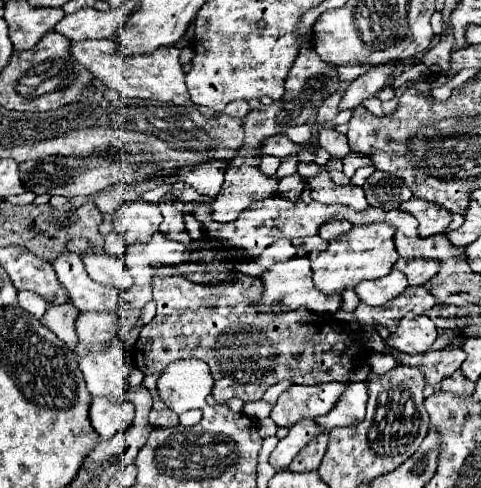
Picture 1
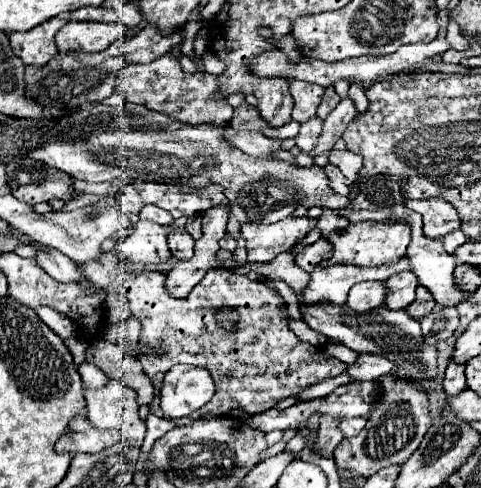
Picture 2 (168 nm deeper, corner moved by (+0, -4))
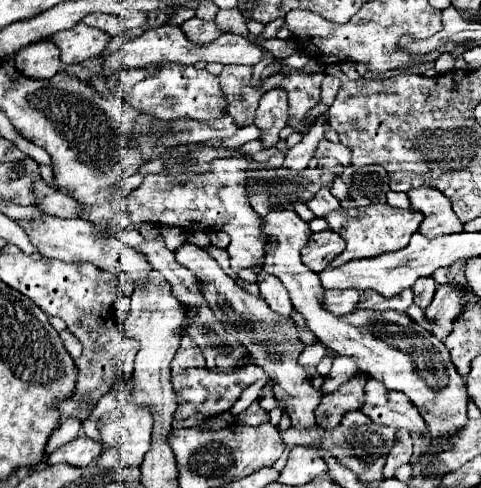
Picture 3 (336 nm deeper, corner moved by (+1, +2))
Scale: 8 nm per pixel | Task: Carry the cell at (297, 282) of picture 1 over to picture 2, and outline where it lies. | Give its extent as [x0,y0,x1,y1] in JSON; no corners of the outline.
[304,256,410,306]

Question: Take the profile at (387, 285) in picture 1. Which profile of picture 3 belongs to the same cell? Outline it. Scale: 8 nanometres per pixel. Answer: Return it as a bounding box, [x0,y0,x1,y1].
[325,288,363,316]

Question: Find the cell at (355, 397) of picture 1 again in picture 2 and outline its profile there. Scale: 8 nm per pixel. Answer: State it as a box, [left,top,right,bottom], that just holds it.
[340,418,366,438]

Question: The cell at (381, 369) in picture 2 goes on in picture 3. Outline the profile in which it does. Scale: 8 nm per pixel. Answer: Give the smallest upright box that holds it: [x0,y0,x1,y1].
[321,356,357,394]

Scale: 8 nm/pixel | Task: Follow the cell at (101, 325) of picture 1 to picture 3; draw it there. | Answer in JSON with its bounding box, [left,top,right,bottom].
[47,416,83,456]

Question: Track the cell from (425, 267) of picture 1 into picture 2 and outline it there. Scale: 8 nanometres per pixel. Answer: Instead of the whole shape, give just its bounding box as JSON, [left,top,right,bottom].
[384,272,418,310]

